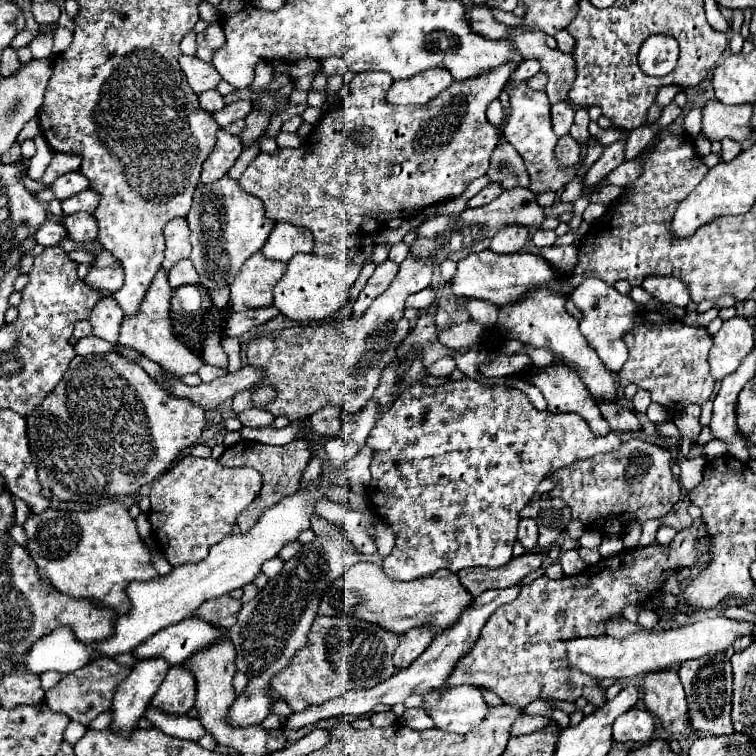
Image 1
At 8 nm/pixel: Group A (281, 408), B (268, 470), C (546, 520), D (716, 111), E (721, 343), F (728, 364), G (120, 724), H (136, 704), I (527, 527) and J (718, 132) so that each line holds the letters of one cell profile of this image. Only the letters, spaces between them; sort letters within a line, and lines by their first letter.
A
B
C
D J
E F
G H
I

